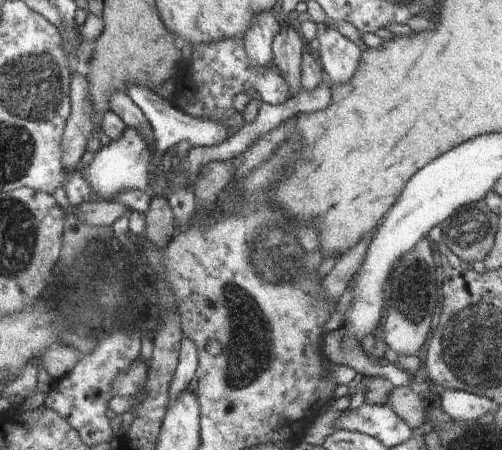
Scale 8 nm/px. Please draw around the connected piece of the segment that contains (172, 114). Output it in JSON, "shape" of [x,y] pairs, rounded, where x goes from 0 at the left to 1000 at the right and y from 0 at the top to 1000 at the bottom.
{"shape":[[[273,187],[253,191],[249,209],[281,242],[307,298],[311,347],[293,367],[295,393],[301,393],[309,382],[315,353],[321,353],[333,336],[357,316],[376,316],[384,327],[428,324],[454,307],[448,280],[440,280],[416,262],[412,267],[408,262],[380,262],[376,253],[357,244],[357,238],[351,238],[339,222],[317,216],[293,191],[273,191]]]}

